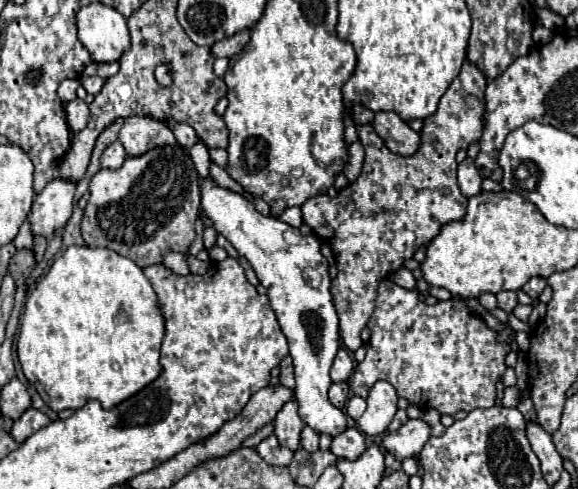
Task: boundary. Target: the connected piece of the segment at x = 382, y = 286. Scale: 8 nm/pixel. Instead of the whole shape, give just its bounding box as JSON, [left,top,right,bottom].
[351,277,511,415]

